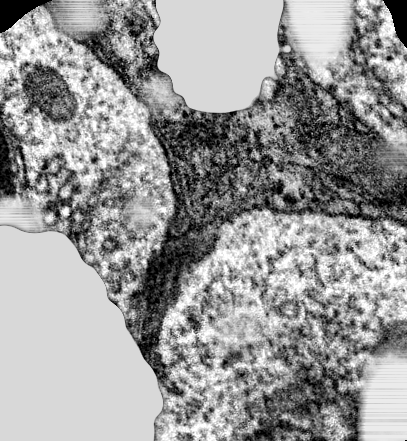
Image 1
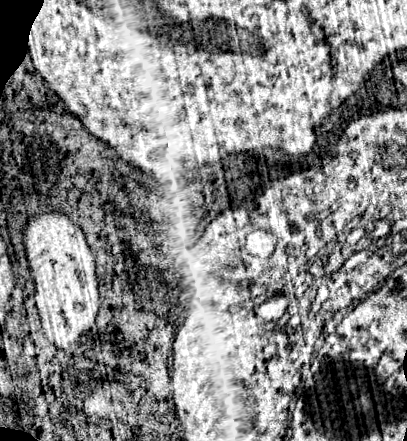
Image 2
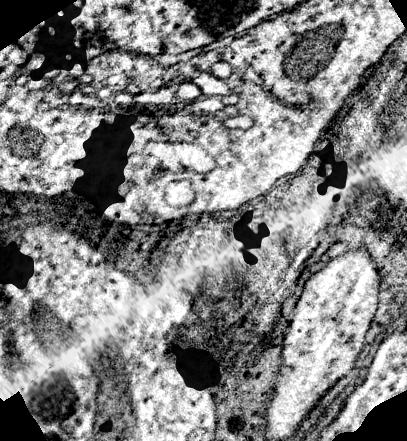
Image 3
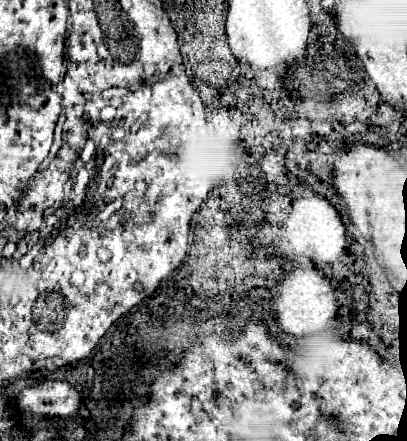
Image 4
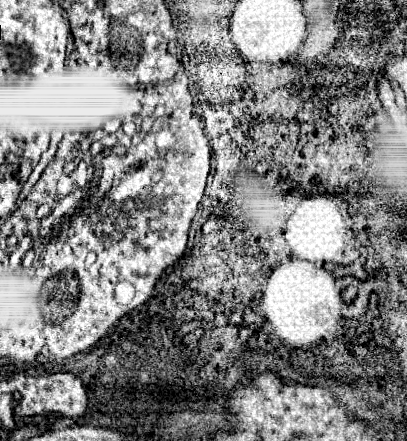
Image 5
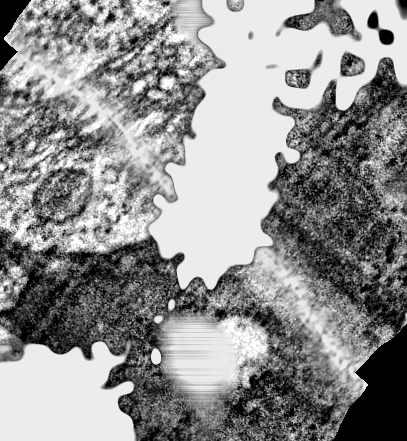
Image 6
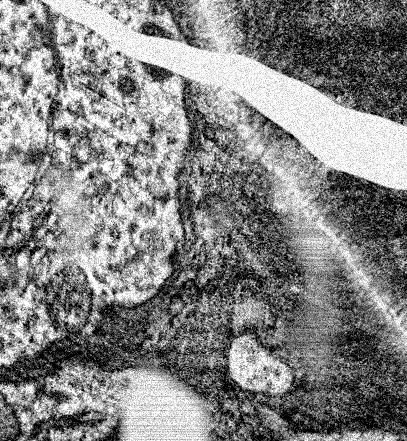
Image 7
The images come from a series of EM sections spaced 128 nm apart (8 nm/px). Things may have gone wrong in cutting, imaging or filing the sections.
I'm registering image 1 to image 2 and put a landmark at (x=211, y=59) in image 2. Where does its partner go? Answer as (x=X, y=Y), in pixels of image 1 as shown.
(x=292, y=344)

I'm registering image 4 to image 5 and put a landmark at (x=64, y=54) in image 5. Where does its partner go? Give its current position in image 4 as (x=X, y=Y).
(x=64, y=54)

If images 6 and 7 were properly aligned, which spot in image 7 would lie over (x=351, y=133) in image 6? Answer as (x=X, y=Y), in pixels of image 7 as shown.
(x=279, y=37)

